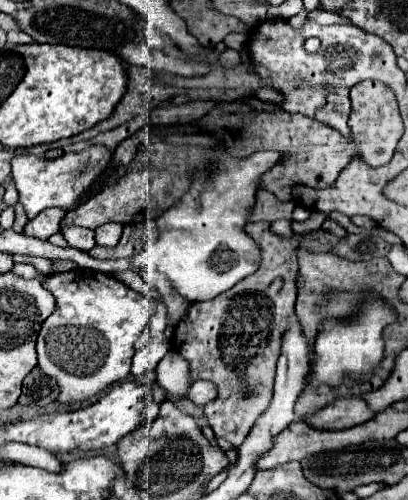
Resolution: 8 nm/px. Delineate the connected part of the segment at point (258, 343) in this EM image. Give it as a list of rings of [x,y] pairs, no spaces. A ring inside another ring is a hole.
[[[250,222],[246,224],[246,232],[254,238],[254,242],[262,250],[260,268],[240,280],[234,288],[220,294],[214,300],[192,304],[188,316],[176,328],[176,348],[188,360],[190,372],[194,380],[212,380],[218,386],[218,398],[204,408],[204,416],[212,426],[214,434],[228,440],[234,448],[238,448],[250,426],[258,420],[258,414],[270,406],[270,394],[274,392],[274,366],[278,362],[278,346],[282,344],[282,330],[286,330],[286,322],[290,314],[294,314],[296,302],[296,278],[298,278],[298,256],[296,250],[300,246],[302,236],[294,234],[292,238],[282,238],[270,230],[270,222]]]

